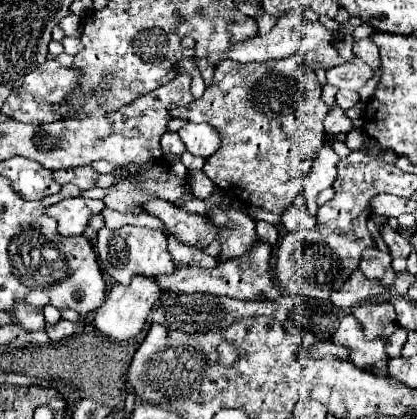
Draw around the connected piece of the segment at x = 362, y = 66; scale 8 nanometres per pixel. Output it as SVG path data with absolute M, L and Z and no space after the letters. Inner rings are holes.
M357 56L347 60L341 66L327 70L327 82L331 86L345 88L345 90L359 90L371 76L373 76L373 70Z

